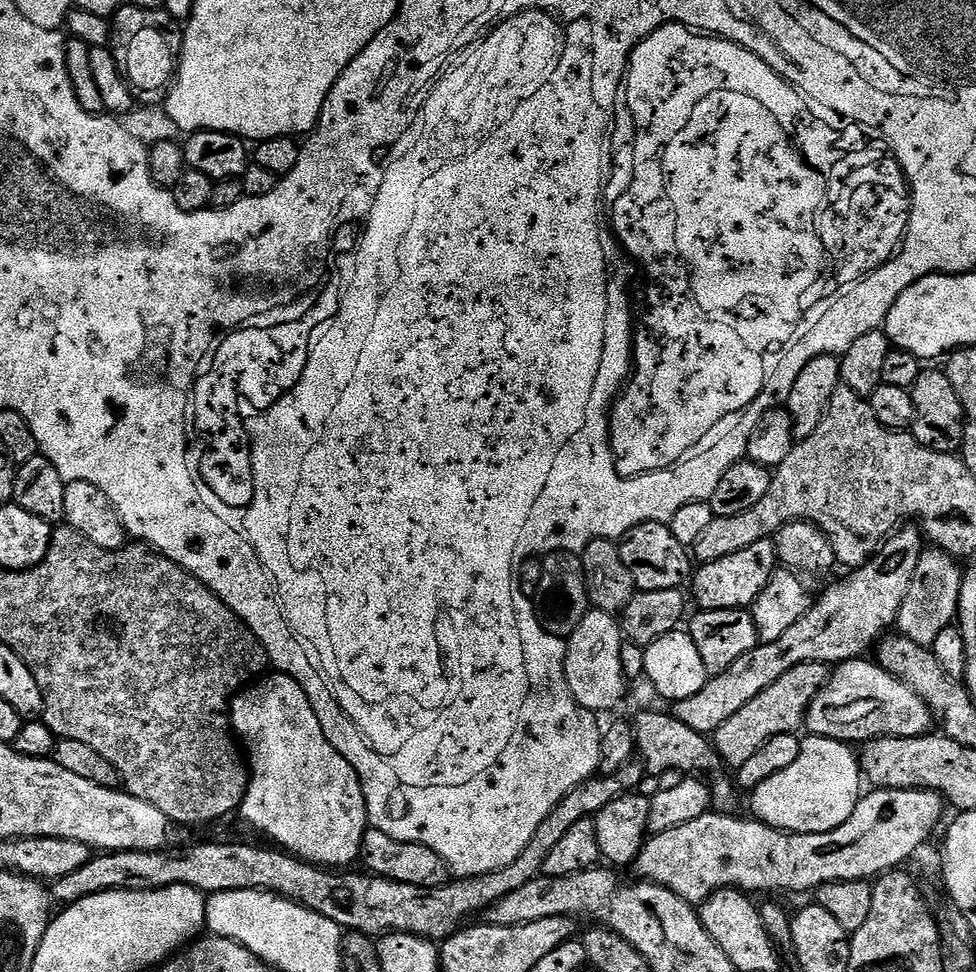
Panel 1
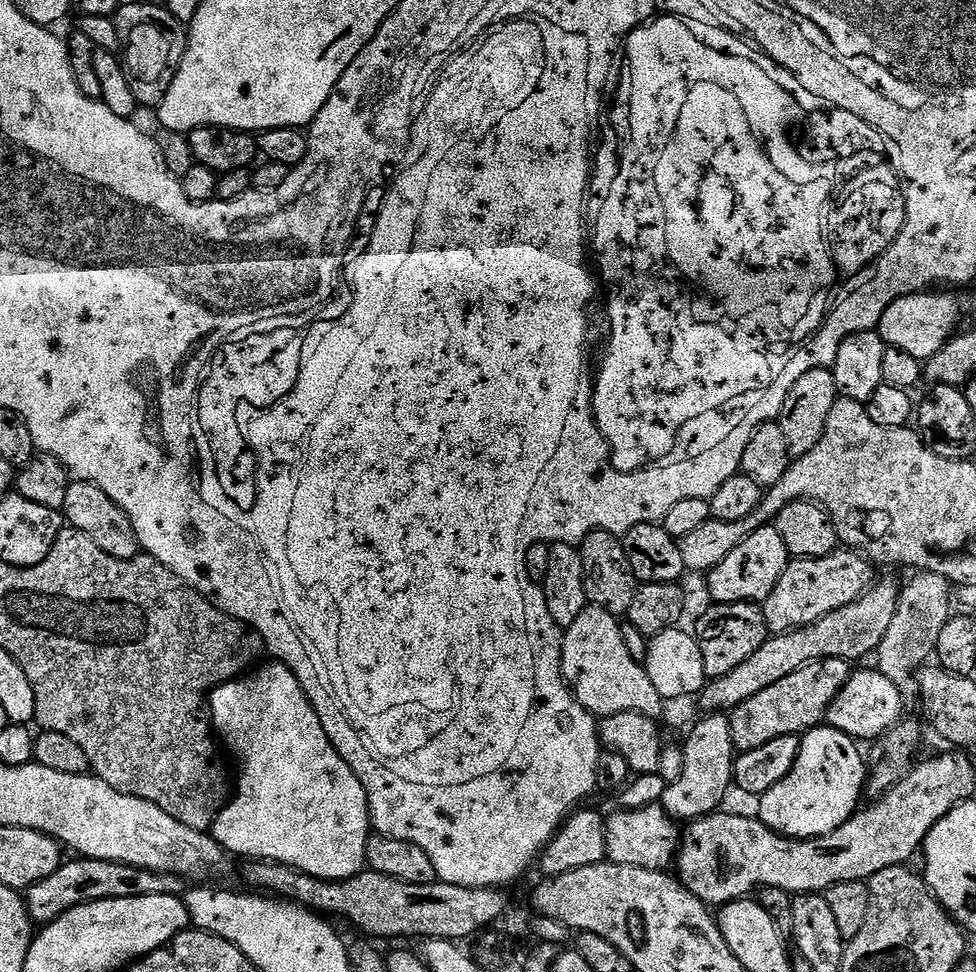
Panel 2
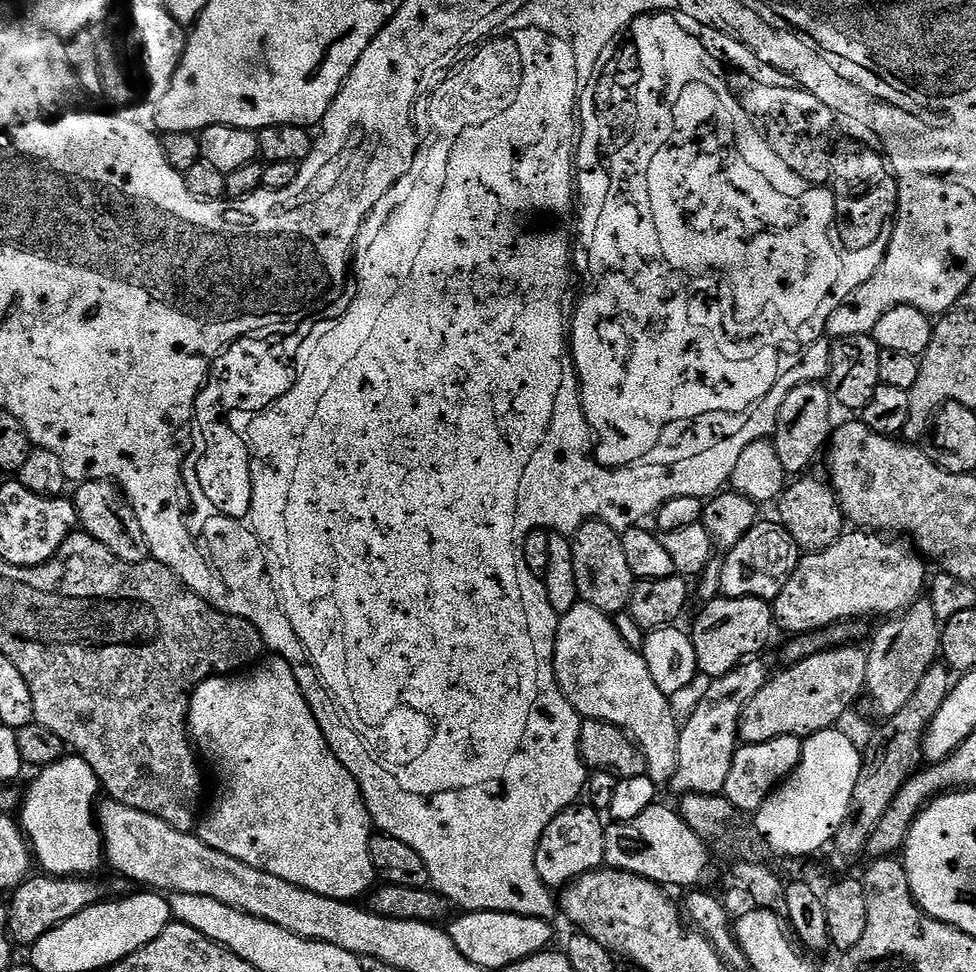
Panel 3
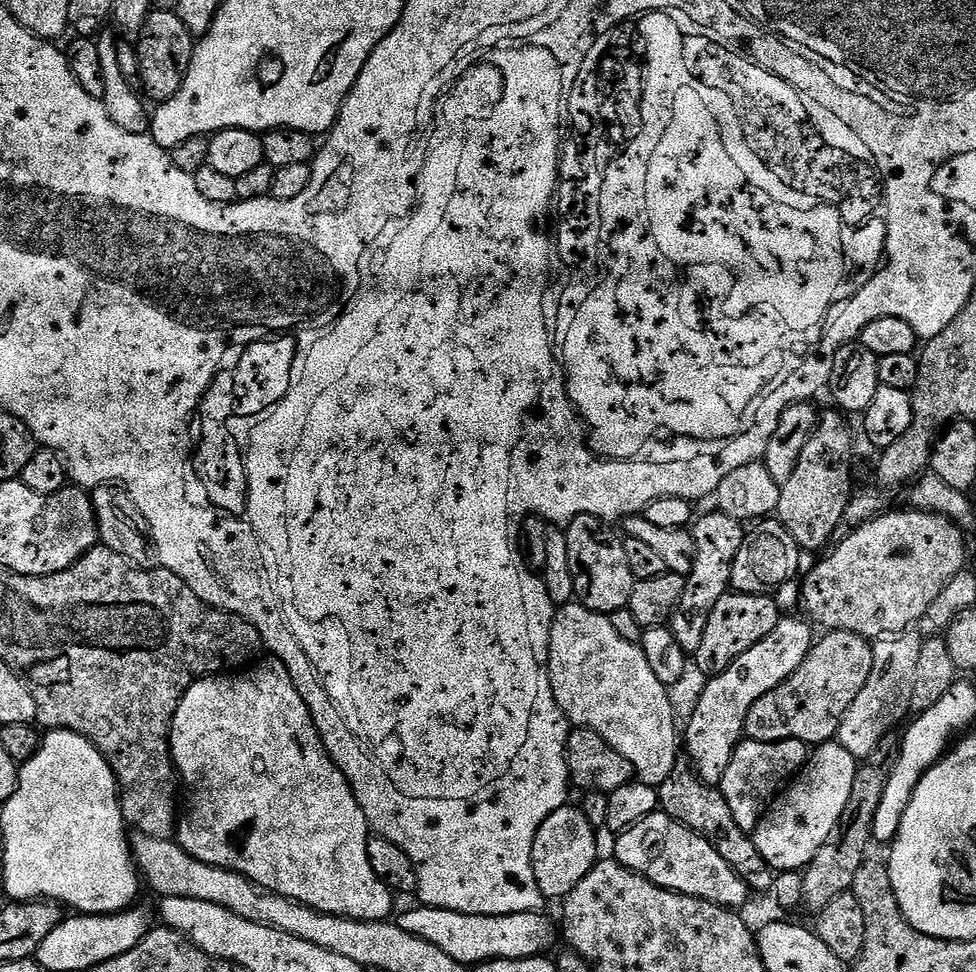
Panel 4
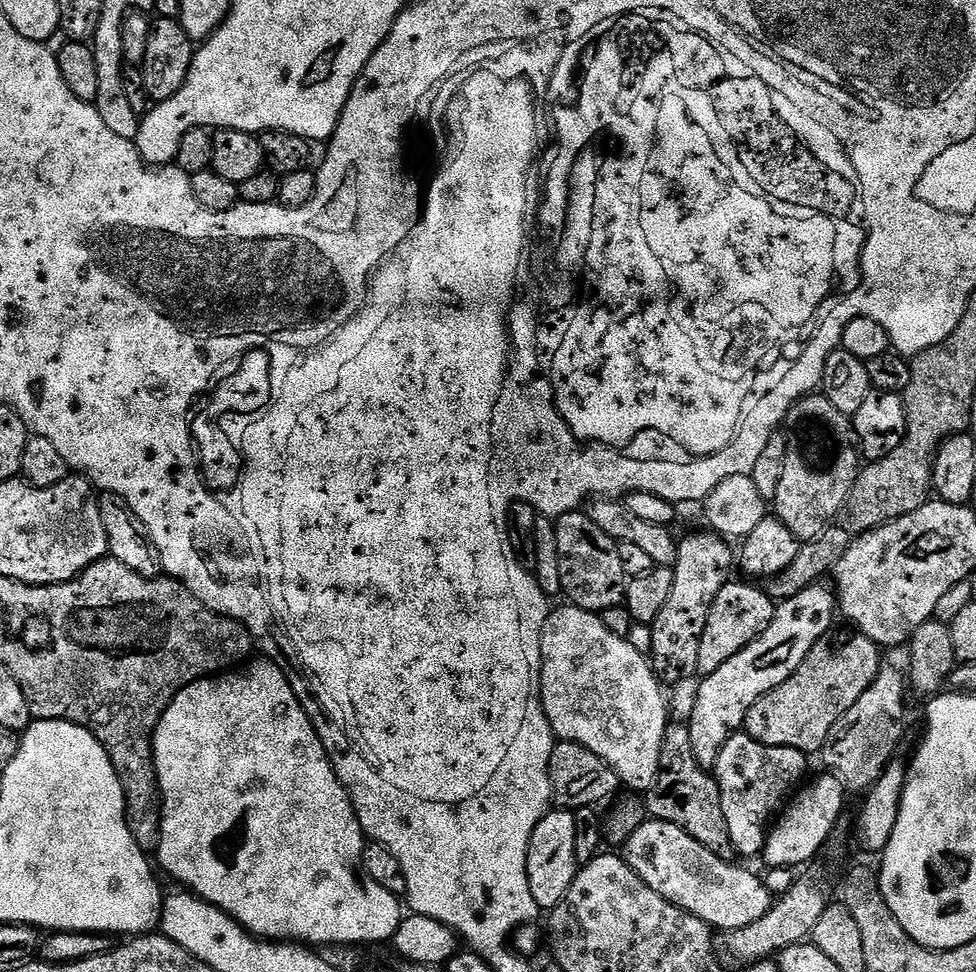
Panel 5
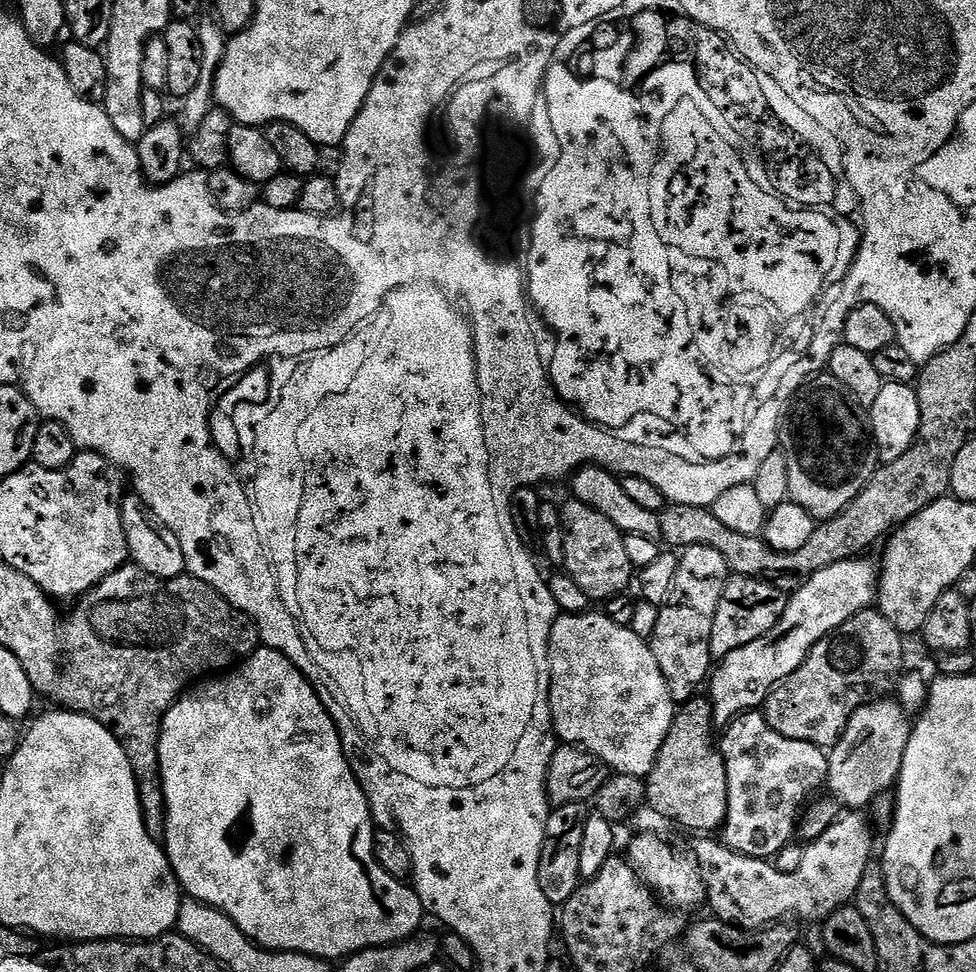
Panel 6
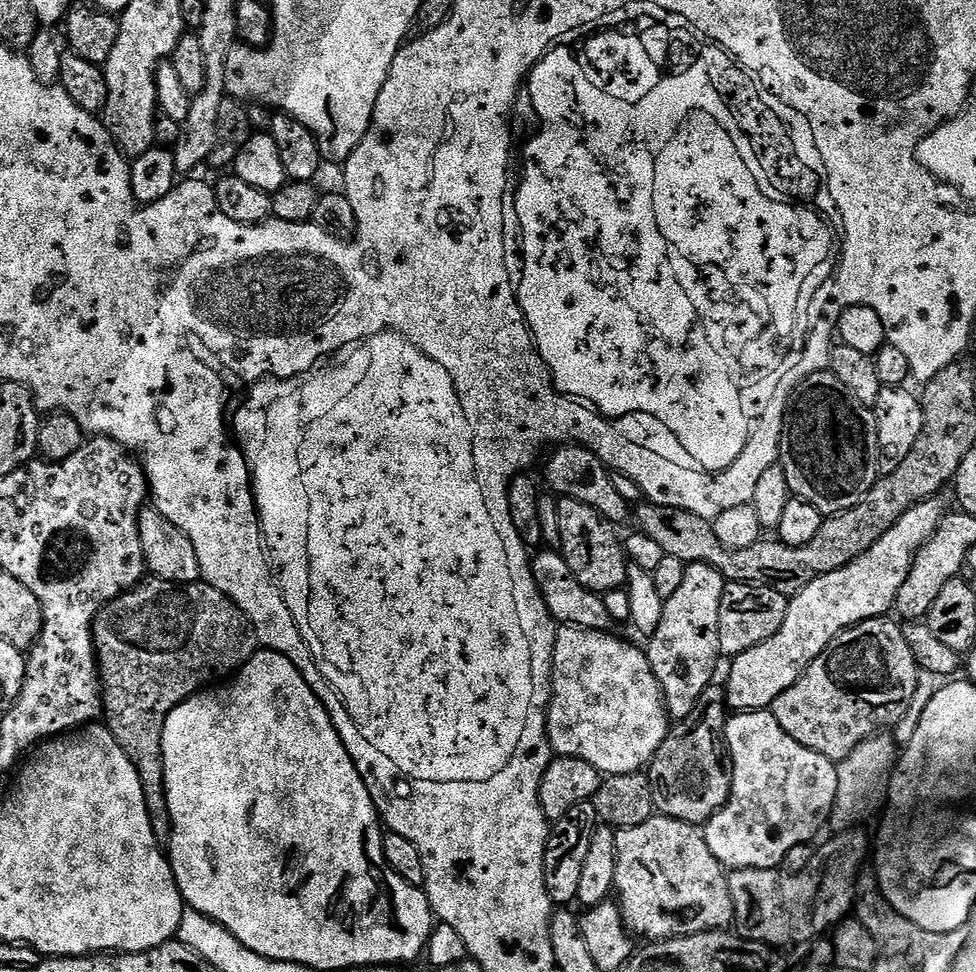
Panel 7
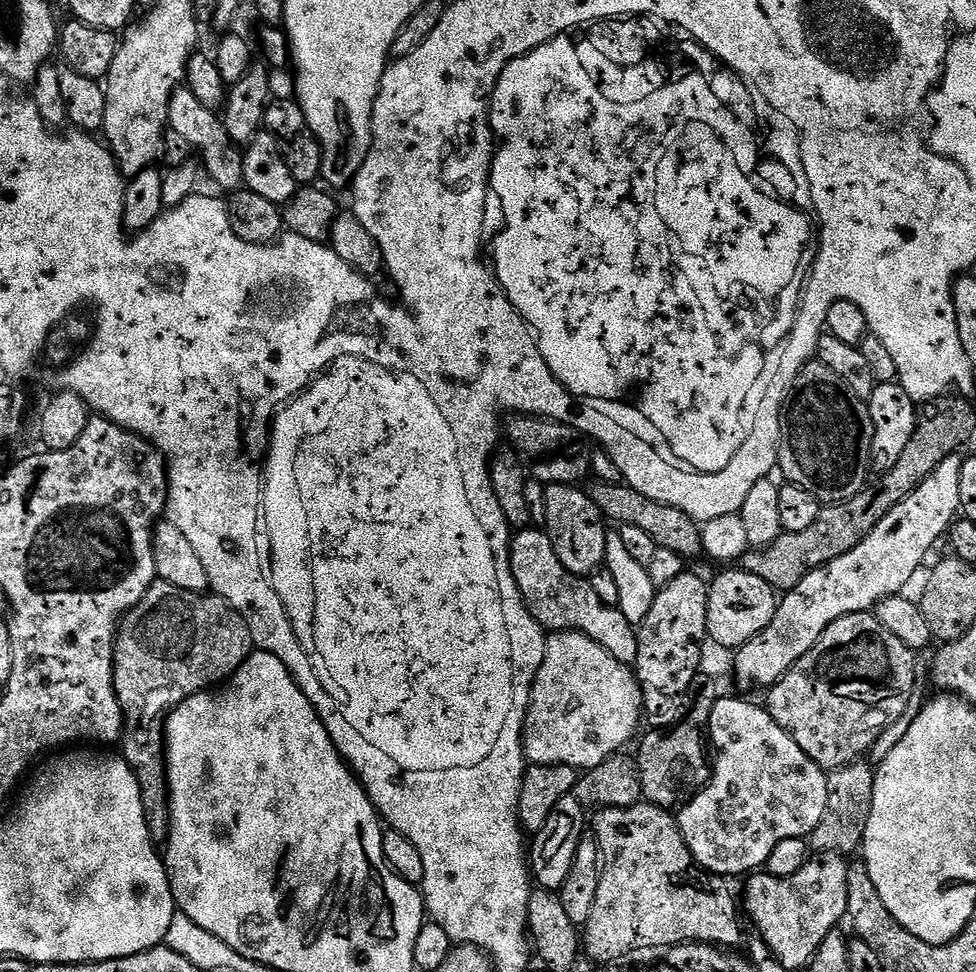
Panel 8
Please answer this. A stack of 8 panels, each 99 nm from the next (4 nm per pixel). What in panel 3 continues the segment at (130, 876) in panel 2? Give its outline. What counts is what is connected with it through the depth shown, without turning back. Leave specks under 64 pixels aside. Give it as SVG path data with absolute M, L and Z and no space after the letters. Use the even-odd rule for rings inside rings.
M29 875L28 879L11 893L12 900L7 901L8 934L16 946L36 944L38 938L50 934L50 930L54 930L62 922L74 918L74 914L82 914L82 910L101 903L109 895L107 886L99 884L96 878L36 875Z

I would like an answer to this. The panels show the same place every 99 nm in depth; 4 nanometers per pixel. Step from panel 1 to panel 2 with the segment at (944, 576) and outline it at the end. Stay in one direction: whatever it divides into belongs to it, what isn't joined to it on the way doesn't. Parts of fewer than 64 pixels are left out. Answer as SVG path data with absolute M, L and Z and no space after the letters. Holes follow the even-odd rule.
M921 572L913 577L908 585L905 583L901 587L894 622L890 622L886 638L882 638L879 648L874 653L875 667L879 672L901 686L907 685L907 680L909 683L916 673L935 657L938 634L954 612L952 608L954 588L946 578L929 572Z

